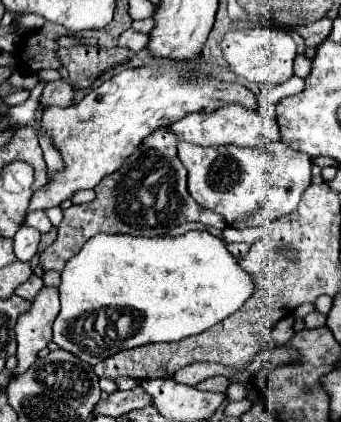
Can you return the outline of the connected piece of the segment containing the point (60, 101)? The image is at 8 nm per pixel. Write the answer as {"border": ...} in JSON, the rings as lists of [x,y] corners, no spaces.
{"border":[[[47,81],[45,89],[39,97],[41,105],[59,105],[59,107],[69,107],[73,105],[73,87],[65,81]]]}

